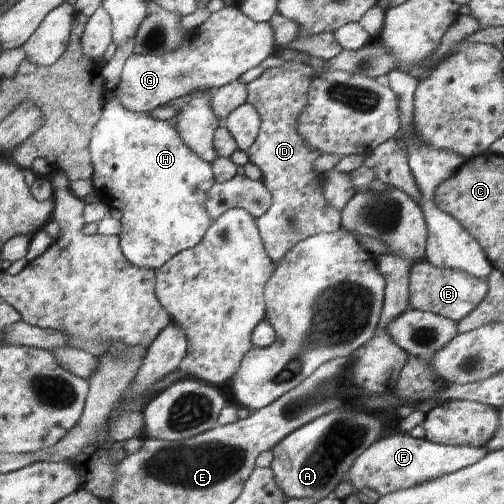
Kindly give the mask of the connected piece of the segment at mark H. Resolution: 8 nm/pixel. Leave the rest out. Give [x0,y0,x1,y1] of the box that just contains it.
[89,89,217,271]

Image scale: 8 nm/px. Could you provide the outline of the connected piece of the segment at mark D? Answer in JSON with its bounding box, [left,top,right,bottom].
[245,60,341,263]

